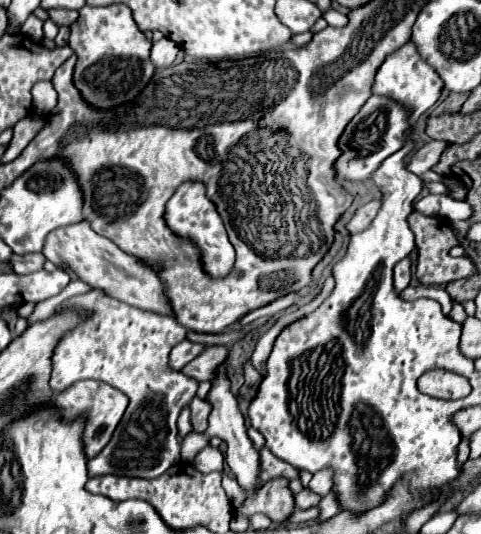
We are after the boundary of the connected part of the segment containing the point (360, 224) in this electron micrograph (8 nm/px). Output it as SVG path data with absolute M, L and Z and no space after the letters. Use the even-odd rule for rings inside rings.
M372 201L372 203L366 203L364 207L360 207L360 209L356 211L356 215L352 217L352 221L348 223L348 231L350 231L350 233L364 231L364 229L370 225L370 221L374 219L374 215L376 215L374 201Z

